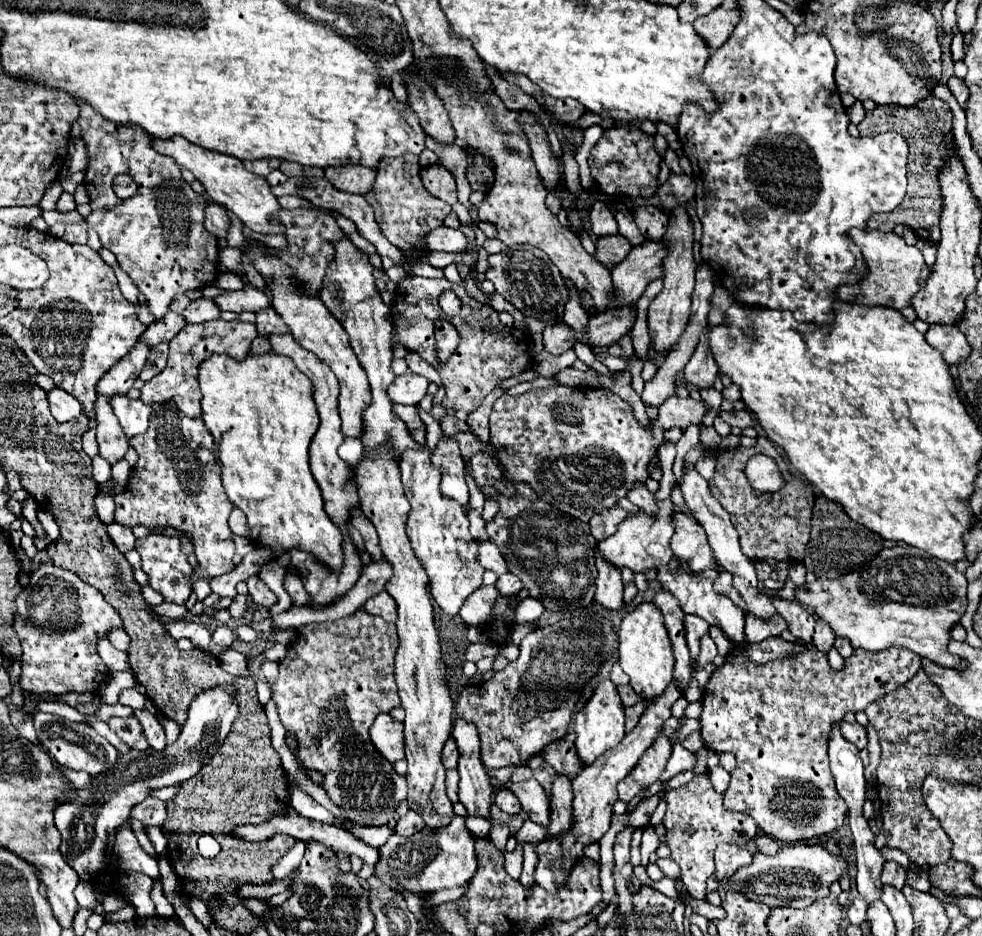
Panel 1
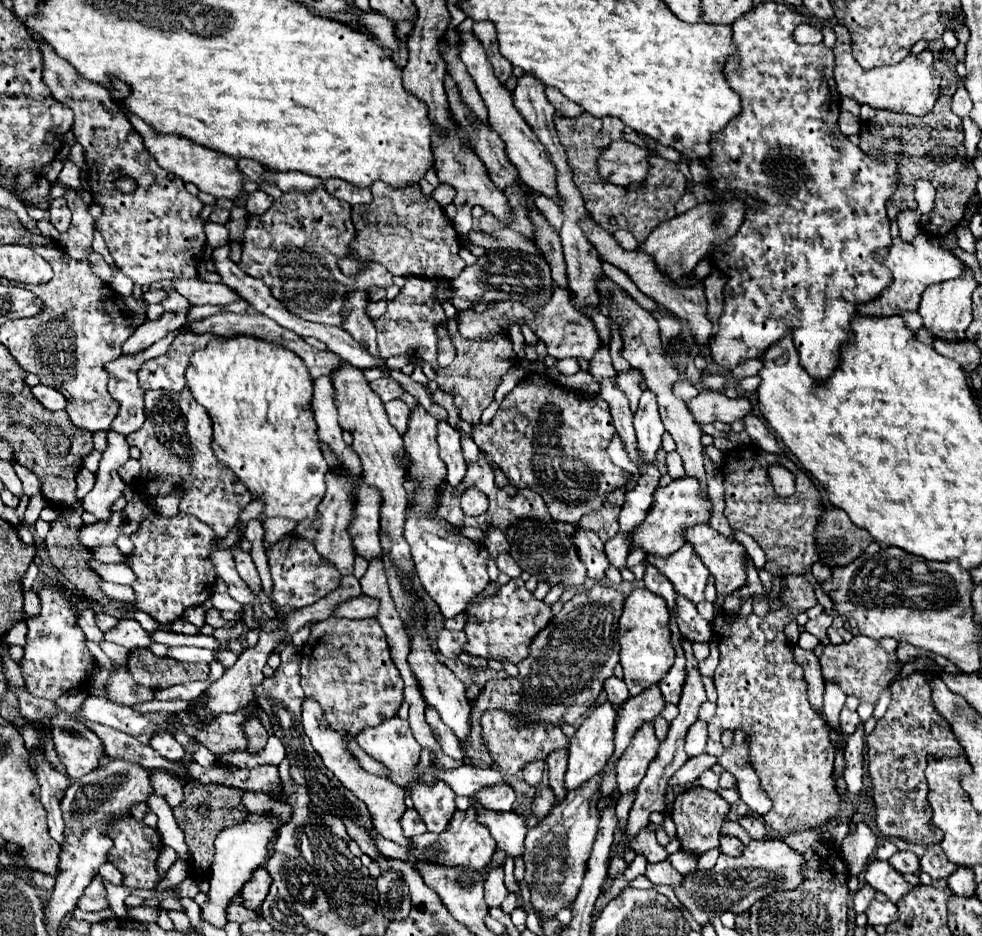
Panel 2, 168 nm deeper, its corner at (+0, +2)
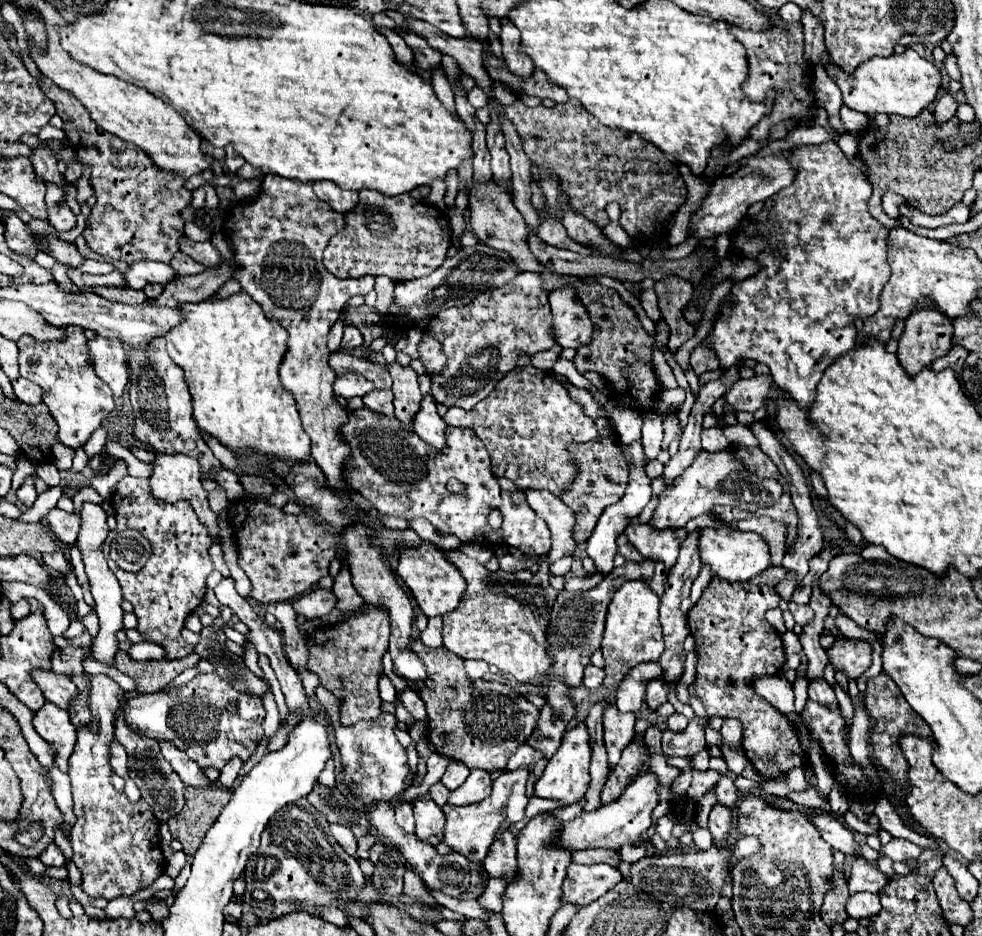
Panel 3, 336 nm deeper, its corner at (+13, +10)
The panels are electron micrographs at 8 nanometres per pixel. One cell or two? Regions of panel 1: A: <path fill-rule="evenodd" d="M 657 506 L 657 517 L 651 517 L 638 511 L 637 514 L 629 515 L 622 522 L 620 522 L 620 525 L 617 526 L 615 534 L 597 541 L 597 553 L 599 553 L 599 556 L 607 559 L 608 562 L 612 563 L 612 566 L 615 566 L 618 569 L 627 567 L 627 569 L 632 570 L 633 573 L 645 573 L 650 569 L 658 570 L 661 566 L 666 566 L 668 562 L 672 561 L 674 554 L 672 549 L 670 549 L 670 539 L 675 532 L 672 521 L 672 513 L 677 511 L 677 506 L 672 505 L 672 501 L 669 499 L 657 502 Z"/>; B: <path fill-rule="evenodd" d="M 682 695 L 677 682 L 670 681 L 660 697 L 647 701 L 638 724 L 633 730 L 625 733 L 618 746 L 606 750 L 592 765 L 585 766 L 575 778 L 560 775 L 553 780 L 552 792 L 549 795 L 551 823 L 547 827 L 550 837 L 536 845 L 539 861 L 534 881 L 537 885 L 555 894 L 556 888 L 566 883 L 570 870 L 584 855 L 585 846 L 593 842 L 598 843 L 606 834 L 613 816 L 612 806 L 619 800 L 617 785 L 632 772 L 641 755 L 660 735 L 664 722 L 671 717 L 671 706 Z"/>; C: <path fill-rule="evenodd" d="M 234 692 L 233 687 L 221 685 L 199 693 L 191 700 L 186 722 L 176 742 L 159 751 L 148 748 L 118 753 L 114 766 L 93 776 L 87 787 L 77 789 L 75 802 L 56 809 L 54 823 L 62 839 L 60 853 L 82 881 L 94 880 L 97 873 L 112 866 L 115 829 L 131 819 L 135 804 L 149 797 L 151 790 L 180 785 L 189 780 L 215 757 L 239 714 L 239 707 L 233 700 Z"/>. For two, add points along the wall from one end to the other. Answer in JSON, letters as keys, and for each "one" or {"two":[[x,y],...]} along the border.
{"A":"one","B":{"two":[[571,778],[573,825],[565,832],[550,836]]},"C":"one"}

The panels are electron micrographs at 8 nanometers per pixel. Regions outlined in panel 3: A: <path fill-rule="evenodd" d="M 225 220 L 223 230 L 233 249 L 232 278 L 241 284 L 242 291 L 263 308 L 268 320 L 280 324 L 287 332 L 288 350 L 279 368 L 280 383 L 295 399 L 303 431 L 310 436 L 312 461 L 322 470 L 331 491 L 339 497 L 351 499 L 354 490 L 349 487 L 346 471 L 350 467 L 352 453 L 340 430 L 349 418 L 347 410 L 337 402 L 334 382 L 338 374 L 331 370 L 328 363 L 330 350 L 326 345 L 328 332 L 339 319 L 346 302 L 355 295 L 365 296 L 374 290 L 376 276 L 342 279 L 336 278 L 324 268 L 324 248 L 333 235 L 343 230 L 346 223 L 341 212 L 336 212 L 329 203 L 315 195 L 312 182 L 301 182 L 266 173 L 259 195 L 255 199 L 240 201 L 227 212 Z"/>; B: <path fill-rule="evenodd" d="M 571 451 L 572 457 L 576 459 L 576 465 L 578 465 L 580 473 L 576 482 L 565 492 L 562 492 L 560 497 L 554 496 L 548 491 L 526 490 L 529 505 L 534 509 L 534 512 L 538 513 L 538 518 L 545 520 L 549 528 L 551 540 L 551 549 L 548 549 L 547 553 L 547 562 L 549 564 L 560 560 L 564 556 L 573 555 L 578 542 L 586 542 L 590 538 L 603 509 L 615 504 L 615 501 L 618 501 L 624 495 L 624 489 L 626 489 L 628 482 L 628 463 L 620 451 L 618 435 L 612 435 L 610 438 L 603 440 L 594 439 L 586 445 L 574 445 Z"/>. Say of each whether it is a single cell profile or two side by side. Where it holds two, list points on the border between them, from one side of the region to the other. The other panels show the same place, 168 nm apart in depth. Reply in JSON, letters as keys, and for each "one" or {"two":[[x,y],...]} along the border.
{"A":"one","B":{"two":[[560,497],[574,514],[573,536],[578,541]]}}

